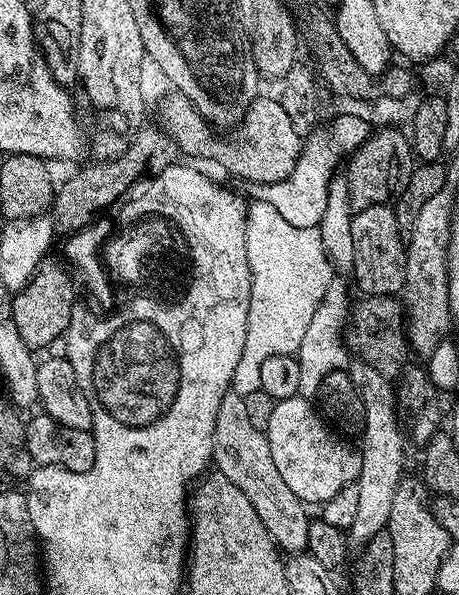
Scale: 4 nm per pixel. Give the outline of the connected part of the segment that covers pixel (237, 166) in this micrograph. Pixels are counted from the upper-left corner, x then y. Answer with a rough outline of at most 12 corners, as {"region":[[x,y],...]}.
{"region":[[171,91],[157,123],[183,157],[260,186],[300,158],[281,99],[259,95],[219,134]]}

